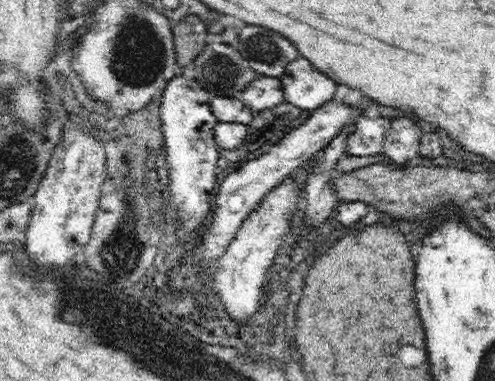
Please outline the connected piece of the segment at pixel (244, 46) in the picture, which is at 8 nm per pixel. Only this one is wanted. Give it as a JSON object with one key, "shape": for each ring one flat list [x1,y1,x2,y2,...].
{"shape":[[244,26,240,30,240,52,257,75,279,77,286,64,298,58,290,40,262,26]]}

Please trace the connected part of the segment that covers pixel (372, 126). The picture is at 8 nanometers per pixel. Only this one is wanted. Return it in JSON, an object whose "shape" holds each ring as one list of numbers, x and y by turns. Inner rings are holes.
{"shape":[[358,113,353,129,347,138,347,154,352,156,372,156,383,152,386,132,390,130,387,117,368,118]]}

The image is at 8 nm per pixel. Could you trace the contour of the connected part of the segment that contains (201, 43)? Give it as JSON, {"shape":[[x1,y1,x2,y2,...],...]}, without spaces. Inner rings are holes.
{"shape":[[196,14,185,16,171,27,177,66,182,70,191,66,194,58,204,50,208,24]]}

